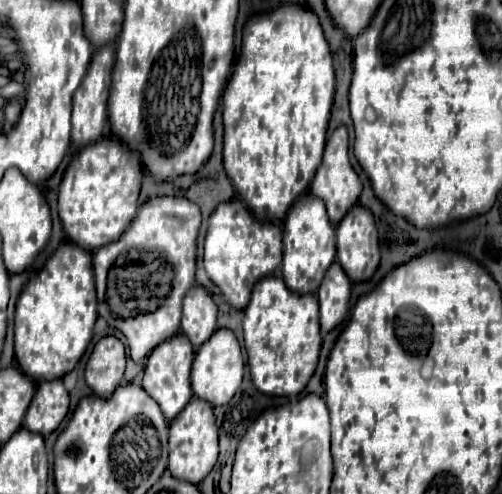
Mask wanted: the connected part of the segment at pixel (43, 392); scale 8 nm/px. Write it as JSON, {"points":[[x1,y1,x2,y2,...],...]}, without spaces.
{"points":[[63,380,39,382,33,402,25,414,23,426,29,432,49,436,59,428,67,412,69,412,69,394,63,386]]}

